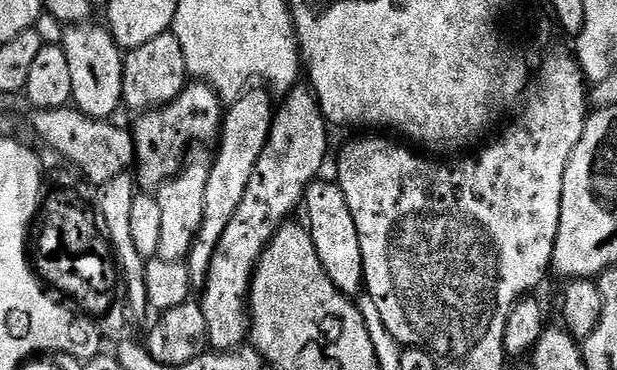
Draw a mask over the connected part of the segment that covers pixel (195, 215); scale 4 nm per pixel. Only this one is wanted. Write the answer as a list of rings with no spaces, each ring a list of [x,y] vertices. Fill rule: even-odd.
[[[201,148],[188,155],[181,171],[163,182],[155,192],[159,209],[161,209],[161,239],[159,240],[158,258],[183,262],[188,259],[191,244],[195,244],[195,236],[203,224],[203,207],[207,196],[207,176],[211,176],[214,155],[208,149]]]

